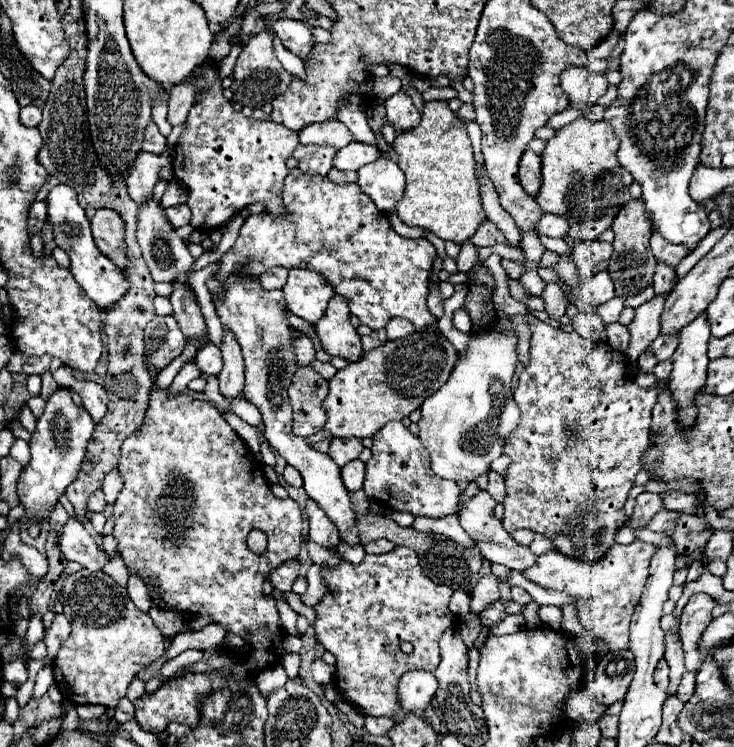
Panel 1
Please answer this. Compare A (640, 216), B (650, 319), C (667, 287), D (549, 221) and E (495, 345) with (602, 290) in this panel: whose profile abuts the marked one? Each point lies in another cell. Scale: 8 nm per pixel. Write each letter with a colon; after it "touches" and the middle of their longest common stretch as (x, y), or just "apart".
A: touches (612, 282)
B: apart
C: apart
D: apart
E: apart

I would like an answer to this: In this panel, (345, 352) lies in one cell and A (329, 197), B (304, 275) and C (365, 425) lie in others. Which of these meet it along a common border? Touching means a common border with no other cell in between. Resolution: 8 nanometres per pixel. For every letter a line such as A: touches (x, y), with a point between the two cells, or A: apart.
A: touches (346, 301)
B: touches (326, 309)
C: touches (358, 360)

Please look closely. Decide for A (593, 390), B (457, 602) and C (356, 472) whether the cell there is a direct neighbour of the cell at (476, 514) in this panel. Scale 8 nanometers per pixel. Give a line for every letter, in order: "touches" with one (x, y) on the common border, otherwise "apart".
A: touches (504, 528)
B: apart
C: apart

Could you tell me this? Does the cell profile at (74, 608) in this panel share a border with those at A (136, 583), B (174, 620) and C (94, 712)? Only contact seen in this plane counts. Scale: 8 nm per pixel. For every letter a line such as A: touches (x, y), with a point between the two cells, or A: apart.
A: touches (133, 602)
B: touches (156, 626)
C: touches (91, 704)

